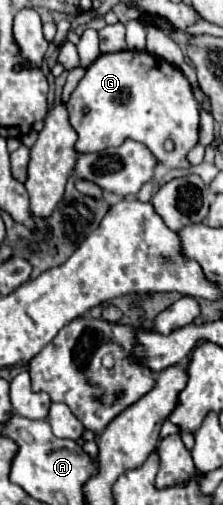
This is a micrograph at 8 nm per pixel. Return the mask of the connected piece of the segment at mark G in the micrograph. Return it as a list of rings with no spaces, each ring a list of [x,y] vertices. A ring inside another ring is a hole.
[[[125,50],[115,54],[101,54],[87,68],[85,76],[67,102],[71,126],[79,136],[75,150],[81,154],[101,152],[131,138],[145,144],[151,154],[155,154],[159,164],[167,168],[189,168],[191,164],[187,160],[187,154],[199,142],[201,104],[193,96],[191,84],[181,74],[181,70],[171,68],[171,72],[165,72],[165,68],[169,68],[165,64],[165,60],[149,52]],[[83,108],[89,108],[89,112],[83,112]],[[167,138],[175,142],[173,152],[167,152],[163,148],[163,142]]]

